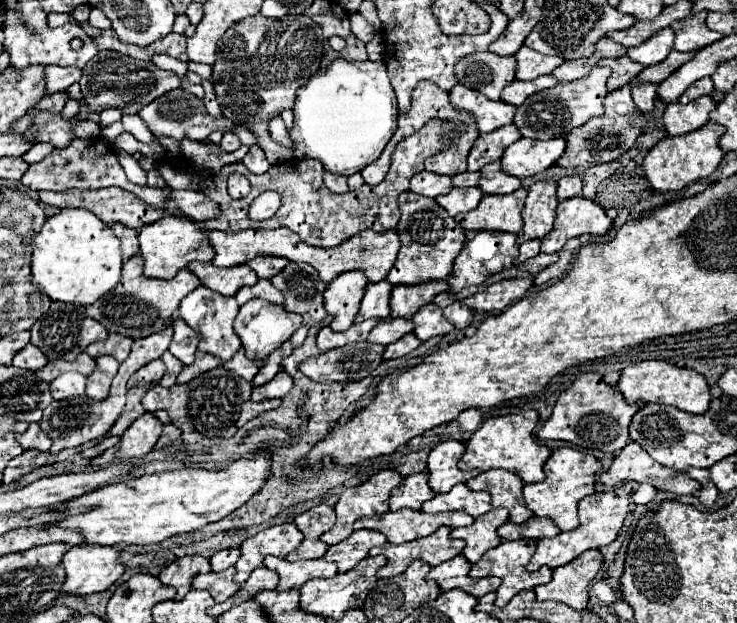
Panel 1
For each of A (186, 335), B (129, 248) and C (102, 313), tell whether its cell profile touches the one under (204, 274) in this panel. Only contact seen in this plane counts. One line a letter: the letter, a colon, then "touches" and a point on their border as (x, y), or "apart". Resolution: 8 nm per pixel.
A: apart
B: apart
C: touches (194, 274)

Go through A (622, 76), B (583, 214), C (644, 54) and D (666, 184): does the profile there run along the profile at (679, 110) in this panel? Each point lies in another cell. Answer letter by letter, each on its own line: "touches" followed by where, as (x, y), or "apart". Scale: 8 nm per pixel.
A: apart
B: apart
C: apart
D: touches (689, 131)

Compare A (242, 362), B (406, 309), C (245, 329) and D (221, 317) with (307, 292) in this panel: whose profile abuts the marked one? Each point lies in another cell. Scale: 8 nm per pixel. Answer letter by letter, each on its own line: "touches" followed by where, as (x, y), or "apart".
A: apart
B: apart
C: touches (294, 312)
D: apart

